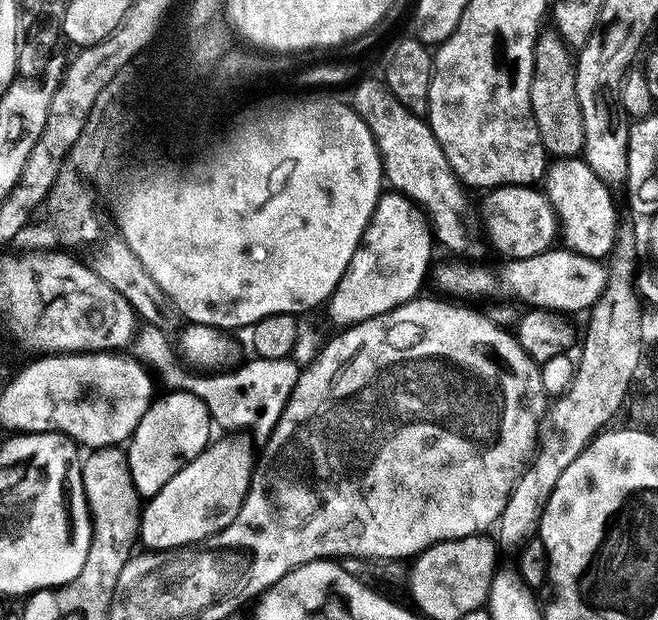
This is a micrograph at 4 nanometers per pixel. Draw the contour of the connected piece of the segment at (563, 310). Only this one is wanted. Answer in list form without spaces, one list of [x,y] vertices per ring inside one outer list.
[[[573,250],[556,251],[539,252],[537,256],[531,256],[525,260],[508,260],[505,263],[505,268],[500,272],[500,284],[513,296],[511,299],[521,305],[528,304],[524,306],[543,308],[549,312],[559,312],[561,314],[587,313],[594,306],[594,302],[604,289],[604,282],[608,272],[605,265],[599,259],[581,256]]]

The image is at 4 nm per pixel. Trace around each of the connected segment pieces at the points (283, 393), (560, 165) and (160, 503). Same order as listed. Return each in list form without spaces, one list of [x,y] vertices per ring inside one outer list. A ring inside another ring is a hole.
[[[249,359],[239,368],[229,373],[228,378],[210,381],[208,378],[198,394],[204,399],[213,425],[220,430],[247,430],[253,437],[266,438],[274,430],[294,386],[298,382],[302,368],[295,364],[295,359],[262,360]],[[260,436],[260,437],[259,437]]]
[[[560,158],[549,163],[542,184],[546,189],[546,199],[562,228],[572,228],[572,232],[576,232],[576,240],[580,240],[580,236],[584,236],[584,240],[596,240],[596,236],[604,236],[604,232],[608,232],[608,220],[618,220],[609,191],[582,158]]]
[[[224,434],[219,438],[213,439],[207,448],[202,450],[202,454],[198,454],[192,459],[189,464],[182,466],[182,470],[178,470],[178,474],[174,474],[174,478],[170,478],[170,482],[166,482],[166,486],[162,486],[162,490],[158,490],[158,494],[154,494],[143,505],[140,513],[140,535],[138,537],[139,543],[142,542],[143,546],[148,550],[171,550],[173,548],[184,548],[187,544],[198,544],[208,539],[209,536],[215,536],[217,532],[222,531],[226,526],[230,526],[230,522],[234,522],[234,518],[238,514],[238,510],[242,506],[242,502],[248,493],[248,487],[252,481],[252,470],[256,466],[258,459],[257,449],[252,449],[254,443],[253,437],[248,434]]]

